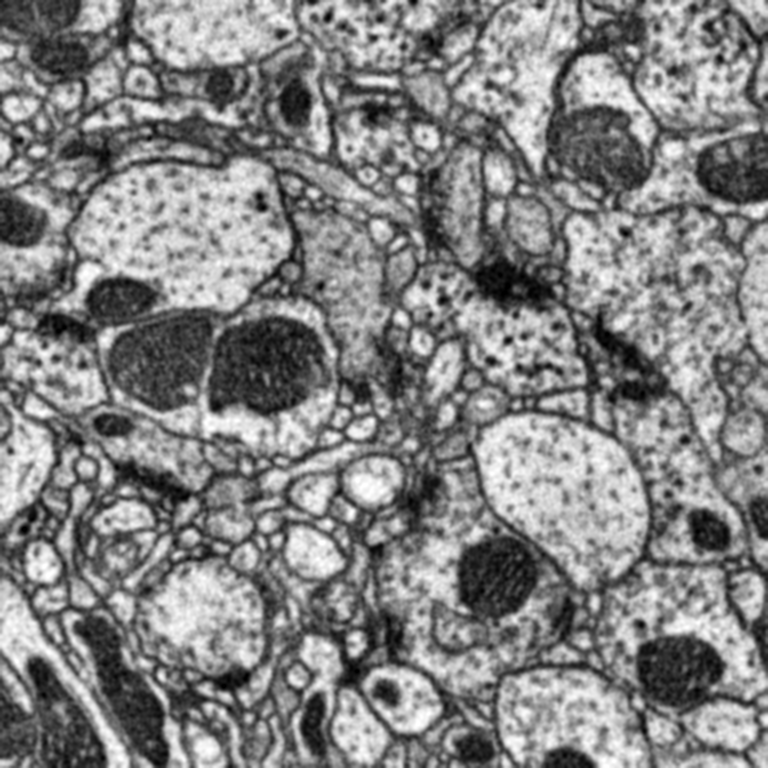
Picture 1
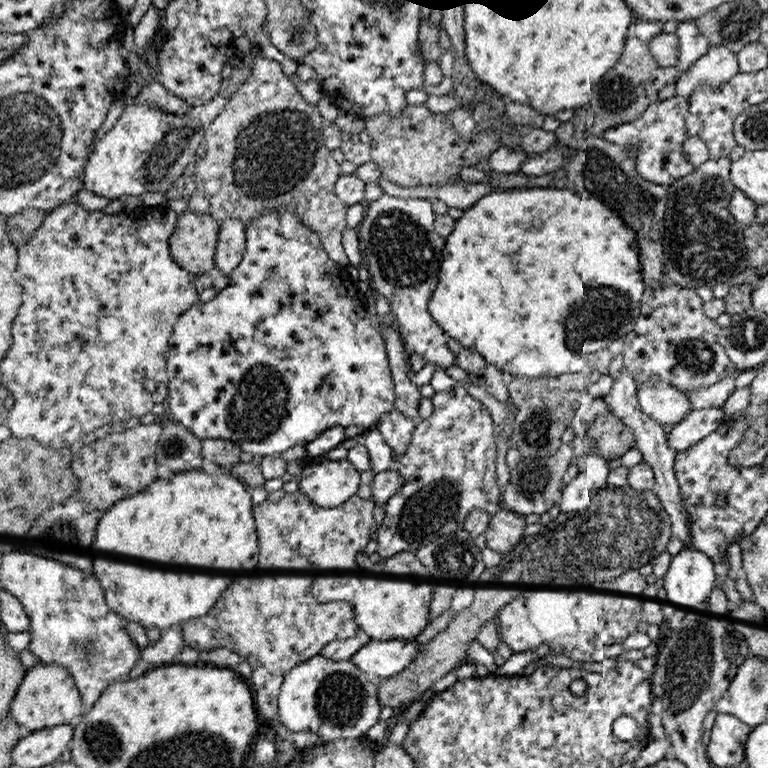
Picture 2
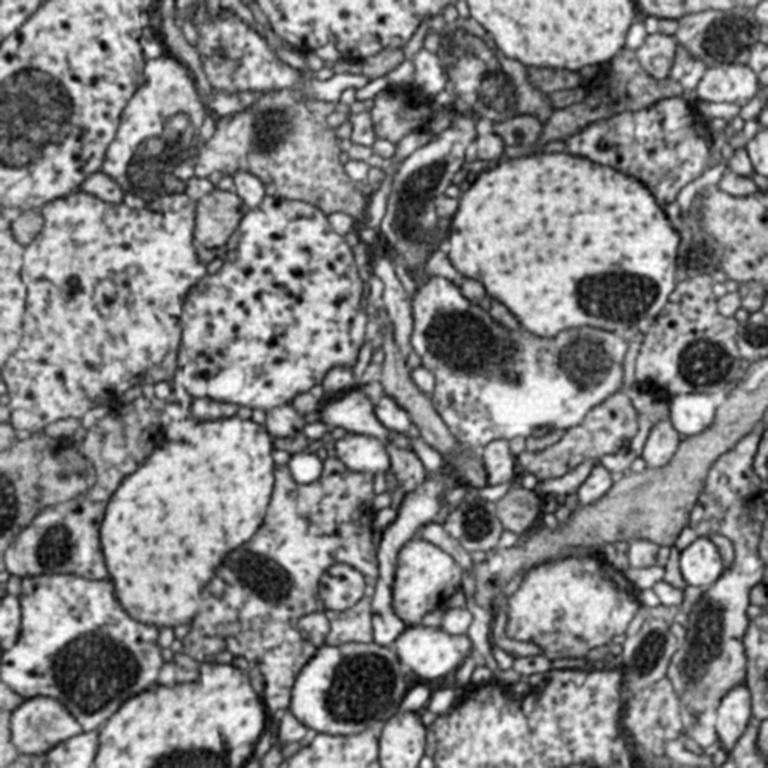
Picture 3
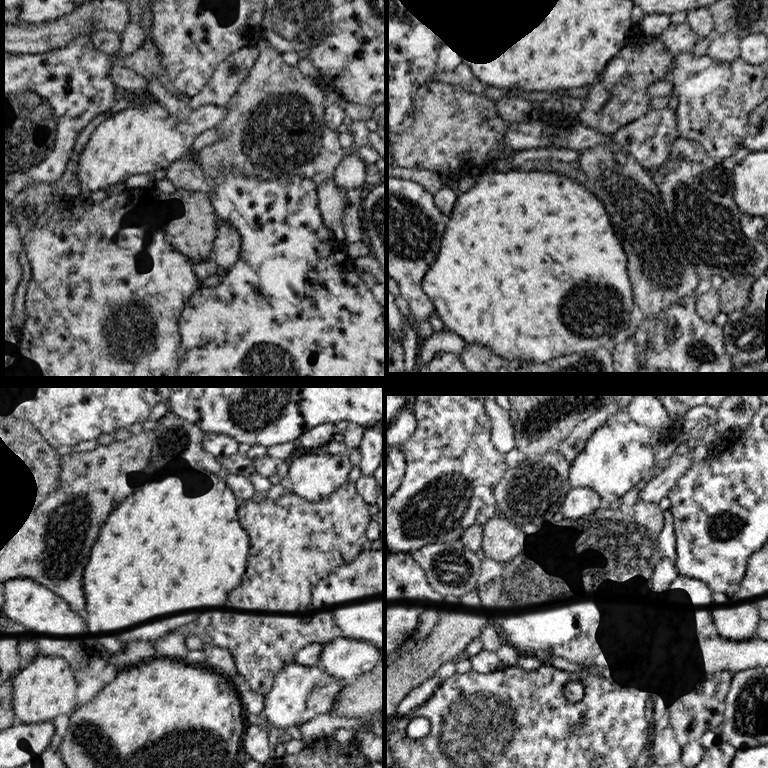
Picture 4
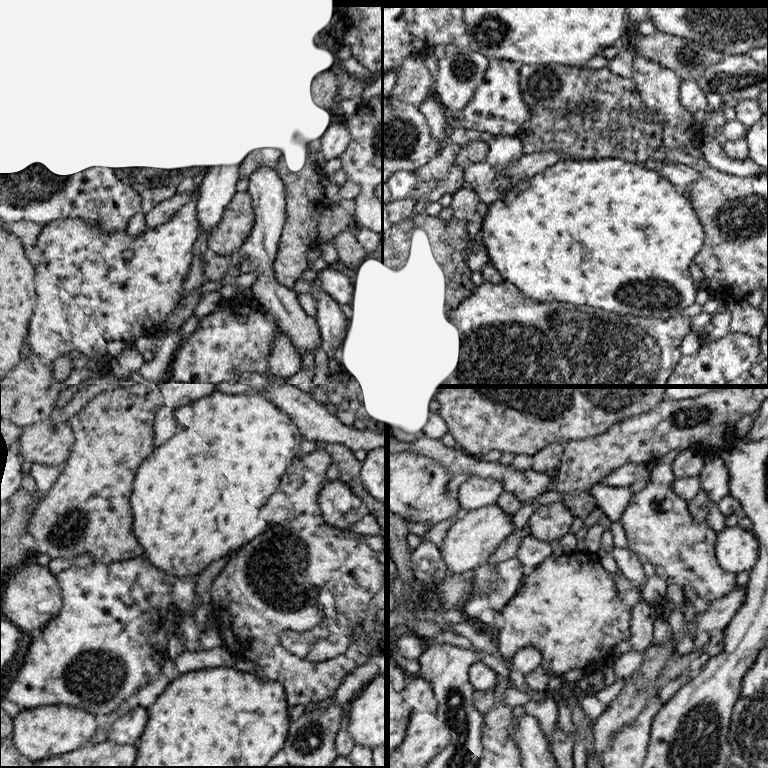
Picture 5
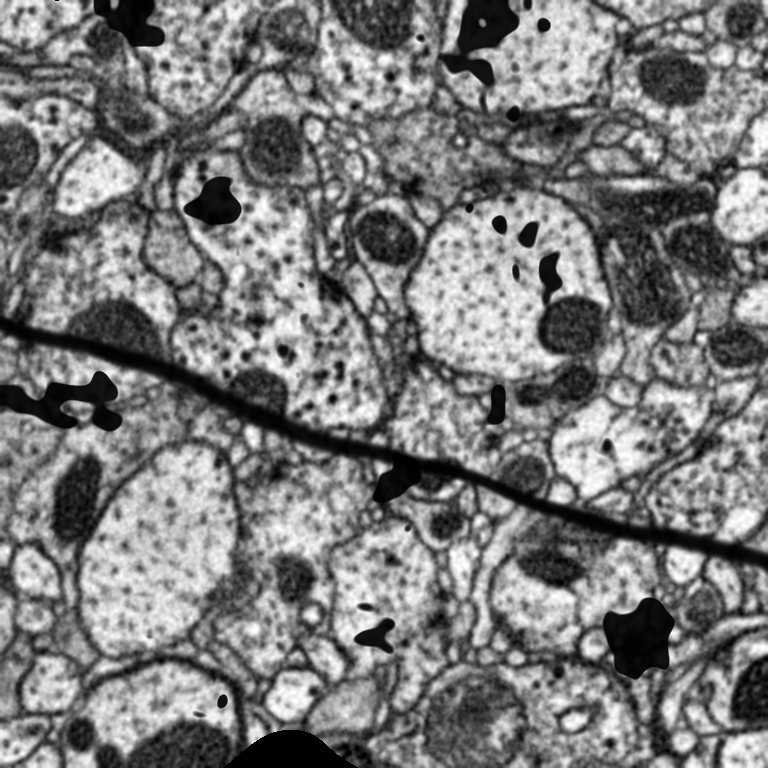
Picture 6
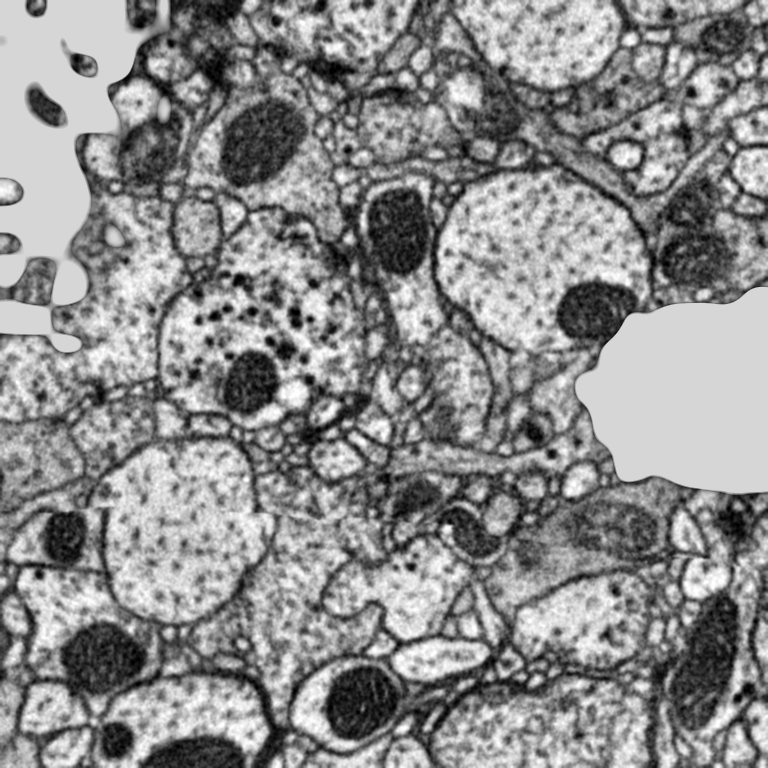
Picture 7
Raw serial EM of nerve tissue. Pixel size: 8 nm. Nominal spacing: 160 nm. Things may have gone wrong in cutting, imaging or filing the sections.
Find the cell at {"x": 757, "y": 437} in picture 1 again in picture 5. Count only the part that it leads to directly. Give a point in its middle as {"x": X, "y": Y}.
{"x": 49, "y": 444}

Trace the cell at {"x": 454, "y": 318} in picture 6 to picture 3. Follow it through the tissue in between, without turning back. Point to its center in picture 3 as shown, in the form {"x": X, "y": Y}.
{"x": 565, "y": 244}

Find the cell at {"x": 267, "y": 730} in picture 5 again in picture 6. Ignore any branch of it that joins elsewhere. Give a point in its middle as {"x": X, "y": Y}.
{"x": 160, "y": 746}

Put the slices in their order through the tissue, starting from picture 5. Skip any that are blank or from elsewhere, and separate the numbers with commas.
5, 1, 3, 7, 2, 4, 6

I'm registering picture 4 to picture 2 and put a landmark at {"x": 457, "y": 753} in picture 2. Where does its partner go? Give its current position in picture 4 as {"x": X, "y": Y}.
{"x": 457, "y": 755}

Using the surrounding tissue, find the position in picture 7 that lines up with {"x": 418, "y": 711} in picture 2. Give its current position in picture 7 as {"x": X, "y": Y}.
{"x": 427, "y": 714}

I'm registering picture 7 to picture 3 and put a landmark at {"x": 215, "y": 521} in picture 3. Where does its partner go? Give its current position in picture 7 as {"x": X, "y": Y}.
{"x": 227, "y": 533}

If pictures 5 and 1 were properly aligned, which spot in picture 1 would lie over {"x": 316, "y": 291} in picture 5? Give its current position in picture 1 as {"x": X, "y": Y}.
{"x": 441, "y": 292}

